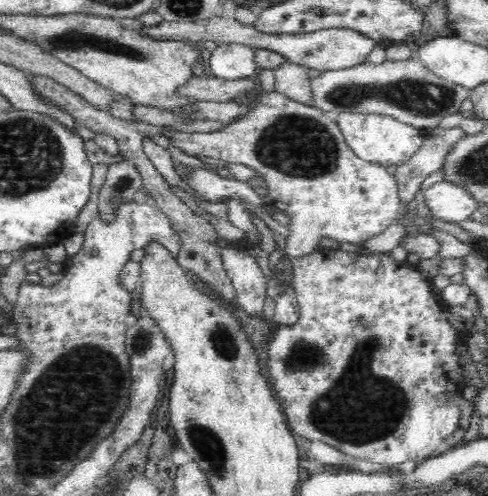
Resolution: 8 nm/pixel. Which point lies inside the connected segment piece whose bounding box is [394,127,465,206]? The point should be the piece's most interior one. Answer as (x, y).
(436, 144)

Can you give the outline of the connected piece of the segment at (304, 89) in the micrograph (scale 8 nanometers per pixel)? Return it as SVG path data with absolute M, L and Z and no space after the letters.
M287 60L287 64L276 68L275 91L283 94L294 102L314 107L312 103L311 79L308 77L309 69Z

